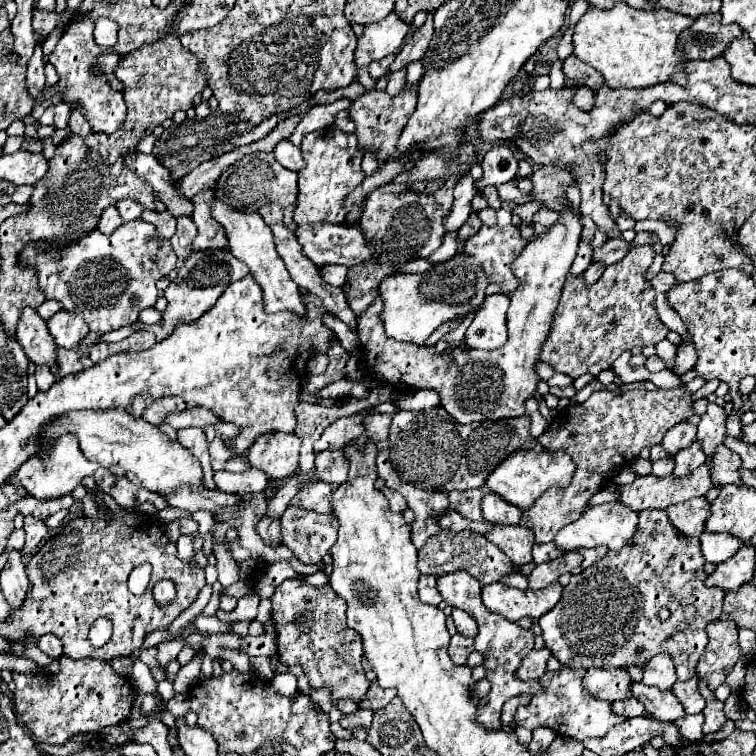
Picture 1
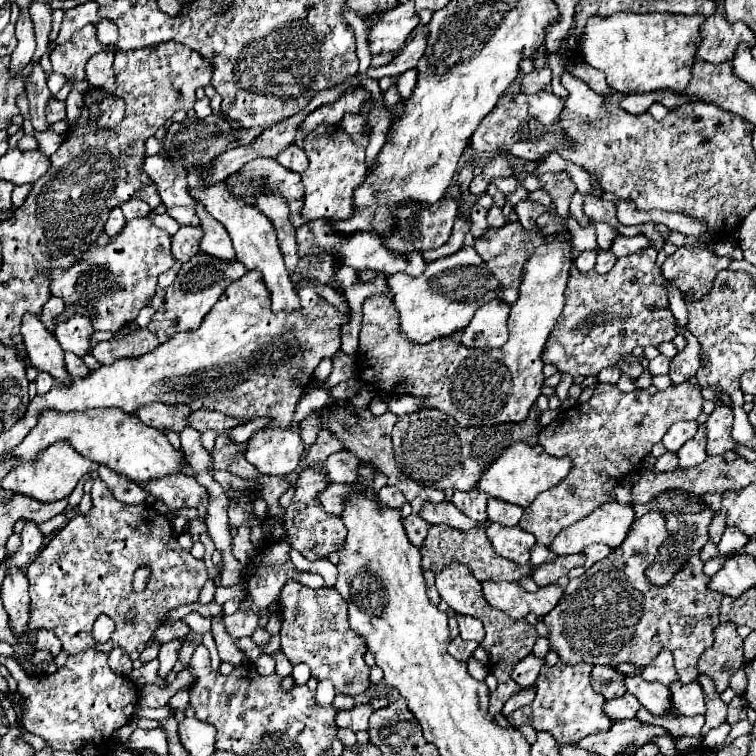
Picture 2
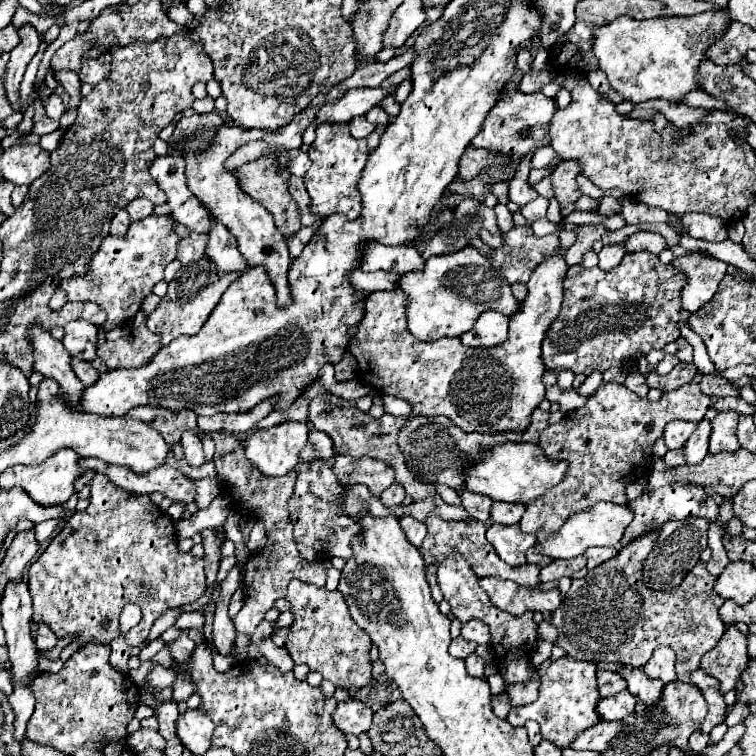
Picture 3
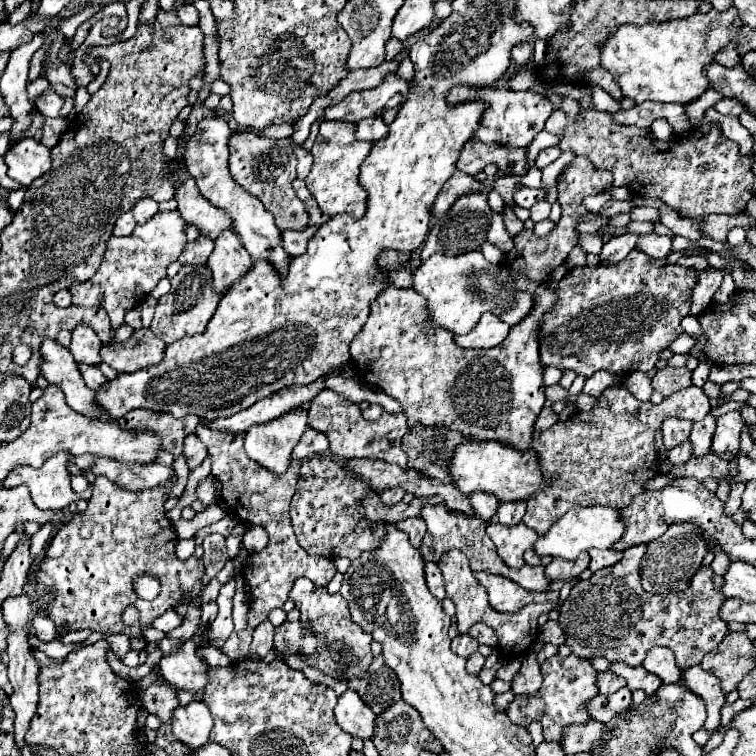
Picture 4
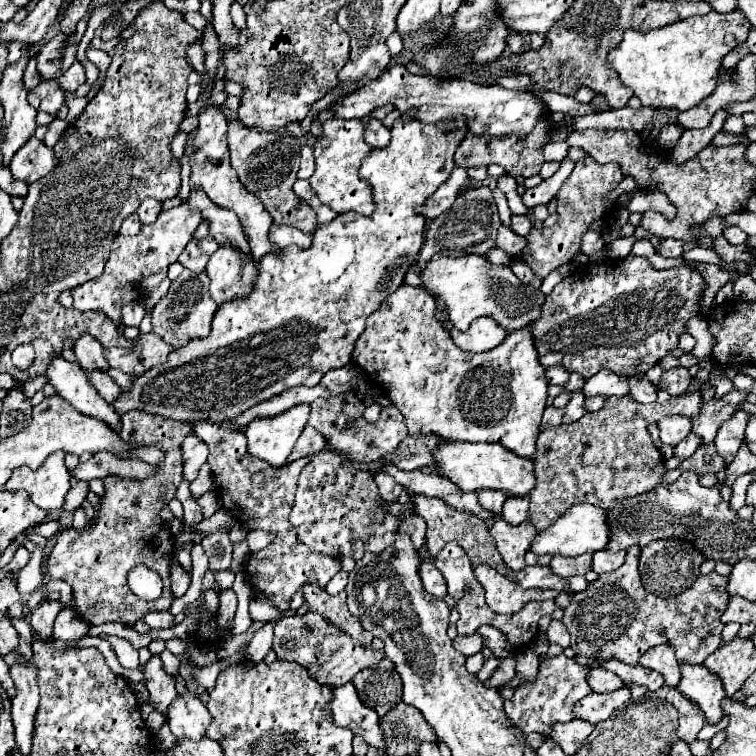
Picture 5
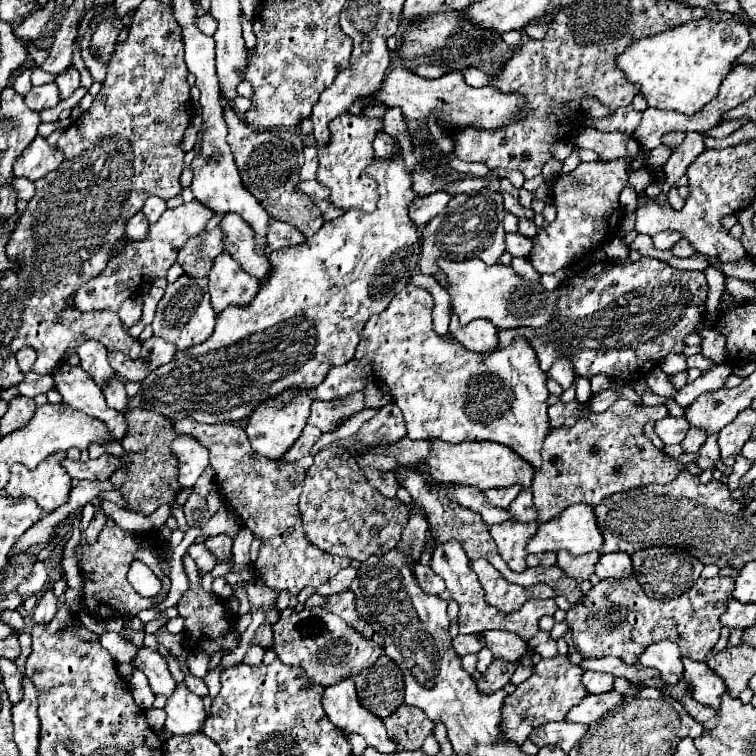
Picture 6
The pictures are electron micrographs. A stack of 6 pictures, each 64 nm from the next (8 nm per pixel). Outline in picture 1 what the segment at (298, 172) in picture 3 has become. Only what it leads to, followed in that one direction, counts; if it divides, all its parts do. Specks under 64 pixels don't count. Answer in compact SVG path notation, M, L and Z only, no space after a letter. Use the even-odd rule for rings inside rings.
M282 140L282 142L276 146L274 156L276 156L276 160L278 160L282 166L286 166L288 170L294 170L294 172L298 172L300 168L306 166L300 148L294 146L294 144L288 142L288 140Z

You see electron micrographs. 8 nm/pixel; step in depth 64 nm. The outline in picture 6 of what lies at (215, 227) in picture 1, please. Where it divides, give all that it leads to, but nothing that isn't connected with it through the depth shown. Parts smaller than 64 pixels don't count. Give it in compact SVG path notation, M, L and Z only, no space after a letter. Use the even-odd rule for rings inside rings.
M220 254L214 260L214 266L208 276L208 288L212 296L212 308L220 314L228 306L246 306L258 294L260 282L256 276L250 276L242 266L228 254Z

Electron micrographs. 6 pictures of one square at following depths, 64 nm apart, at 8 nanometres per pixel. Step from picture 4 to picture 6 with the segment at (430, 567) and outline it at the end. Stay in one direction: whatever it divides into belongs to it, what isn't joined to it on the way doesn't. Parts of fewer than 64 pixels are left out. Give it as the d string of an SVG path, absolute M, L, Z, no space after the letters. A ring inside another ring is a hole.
M414 564L412 566L412 572L420 584L420 588L424 588L428 594L440 594L442 590L446 590L444 586L444 580L438 578L432 568L428 568L426 564Z

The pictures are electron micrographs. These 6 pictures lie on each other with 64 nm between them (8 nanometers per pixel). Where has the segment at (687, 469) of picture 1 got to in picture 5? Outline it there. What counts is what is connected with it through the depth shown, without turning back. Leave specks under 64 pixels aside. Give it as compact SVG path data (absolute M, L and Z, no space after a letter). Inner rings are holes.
M732 390L722 398L710 398L700 404L700 414L692 418L692 432L702 438L702 444L710 444L722 422L730 420L736 410L746 402L746 390Z

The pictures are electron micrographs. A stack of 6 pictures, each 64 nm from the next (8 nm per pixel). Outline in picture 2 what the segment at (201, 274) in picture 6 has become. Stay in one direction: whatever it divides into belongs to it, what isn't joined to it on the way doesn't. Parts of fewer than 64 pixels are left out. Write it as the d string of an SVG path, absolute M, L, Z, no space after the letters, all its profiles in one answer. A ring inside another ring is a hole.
M182 226L174 236L172 236L172 254L178 262L188 262L192 256L200 252L198 244L202 240L202 228L194 226Z

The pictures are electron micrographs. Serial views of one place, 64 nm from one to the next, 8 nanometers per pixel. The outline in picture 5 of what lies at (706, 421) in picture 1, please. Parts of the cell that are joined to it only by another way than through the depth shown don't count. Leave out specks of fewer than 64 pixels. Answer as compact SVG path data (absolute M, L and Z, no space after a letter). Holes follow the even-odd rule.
M738 410L738 412L732 416L732 420L724 422L722 428L720 428L718 434L716 434L714 444L716 444L720 456L722 456L722 460L724 460L726 464L730 464L730 462L734 460L738 448L740 448L742 442L744 442L744 428L746 428L746 424L748 424L748 418L750 418L748 412Z

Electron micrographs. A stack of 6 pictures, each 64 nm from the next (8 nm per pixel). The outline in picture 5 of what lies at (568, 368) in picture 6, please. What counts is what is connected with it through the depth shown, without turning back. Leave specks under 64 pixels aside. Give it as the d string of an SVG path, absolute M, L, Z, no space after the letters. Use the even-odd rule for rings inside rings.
M552 366L552 368L546 370L546 378L548 378L550 384L564 386L568 382L568 378L570 378L570 372L566 368L562 368L562 366Z

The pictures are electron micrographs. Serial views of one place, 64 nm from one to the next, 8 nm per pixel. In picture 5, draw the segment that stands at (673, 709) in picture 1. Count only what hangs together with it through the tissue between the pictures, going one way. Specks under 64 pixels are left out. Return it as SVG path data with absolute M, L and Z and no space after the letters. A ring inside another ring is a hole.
M596 660L596 664L600 668L604 668L604 670L610 670L614 674L618 674L624 682L642 684L648 690L658 690L660 686L664 686L664 680L662 680L662 674L660 672L654 672L654 670L644 668L640 664L628 666L624 662L620 662L620 660Z

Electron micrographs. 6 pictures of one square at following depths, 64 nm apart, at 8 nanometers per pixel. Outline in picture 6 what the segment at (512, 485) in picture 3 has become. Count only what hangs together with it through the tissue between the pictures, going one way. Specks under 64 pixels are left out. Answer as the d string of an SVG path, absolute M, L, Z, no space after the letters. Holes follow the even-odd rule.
M430 440L430 454L426 460L422 460L424 468L438 484L464 484L464 486L476 486L480 490L488 488L506 488L510 484L522 484L524 488L530 488L534 468L522 460L516 452L512 452L508 446L502 446L498 442L460 442L460 444L446 444L444 440Z

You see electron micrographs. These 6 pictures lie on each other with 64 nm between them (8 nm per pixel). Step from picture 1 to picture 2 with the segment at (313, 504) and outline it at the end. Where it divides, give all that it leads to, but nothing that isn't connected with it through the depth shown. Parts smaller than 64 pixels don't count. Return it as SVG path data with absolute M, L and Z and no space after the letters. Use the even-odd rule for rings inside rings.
M328 484L328 488L318 494L318 500L322 502L324 510L334 514L334 516L342 516L342 508L346 502L346 496L350 494L350 484Z

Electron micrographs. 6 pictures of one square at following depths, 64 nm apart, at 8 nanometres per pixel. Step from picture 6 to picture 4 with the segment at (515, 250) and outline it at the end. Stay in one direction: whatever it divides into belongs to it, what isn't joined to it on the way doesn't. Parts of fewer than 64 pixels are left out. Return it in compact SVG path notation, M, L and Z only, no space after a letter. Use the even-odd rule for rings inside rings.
M500 214L492 216L492 224L490 224L490 230L488 230L488 242L498 246L504 252L510 252L514 248L514 238L508 234Z

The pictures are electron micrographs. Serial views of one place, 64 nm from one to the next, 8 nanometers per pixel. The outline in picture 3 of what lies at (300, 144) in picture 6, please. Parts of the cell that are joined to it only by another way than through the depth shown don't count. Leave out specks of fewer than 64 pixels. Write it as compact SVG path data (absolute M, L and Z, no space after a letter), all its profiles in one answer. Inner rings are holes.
M282 148L282 152L270 152L270 156L260 156L258 160L250 160L242 168L238 168L238 172L234 172L240 188L248 196L258 200L268 212L272 212L276 228L284 234L284 238L296 234L302 228L298 204L294 204L294 200L286 188L286 176L292 176L290 170L286 168L286 164L290 164L290 154L286 148Z

